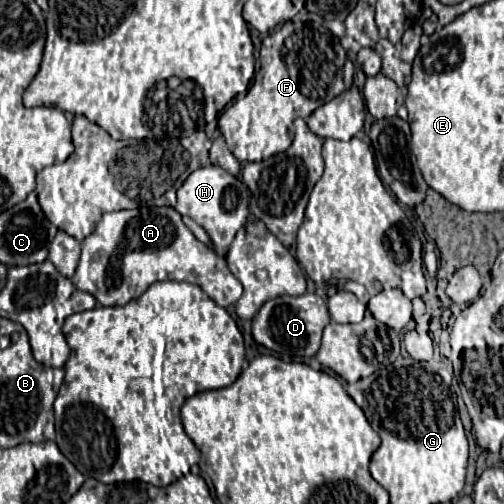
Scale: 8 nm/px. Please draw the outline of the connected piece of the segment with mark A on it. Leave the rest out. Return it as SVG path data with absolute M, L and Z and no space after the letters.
M169 206L103 214L95 232L83 240L81 260L71 278L75 288L89 292L103 306L123 306L159 280L187 280L197 284L223 308L235 304L243 294L243 286L229 272L225 258L199 242L183 224L181 214Z

